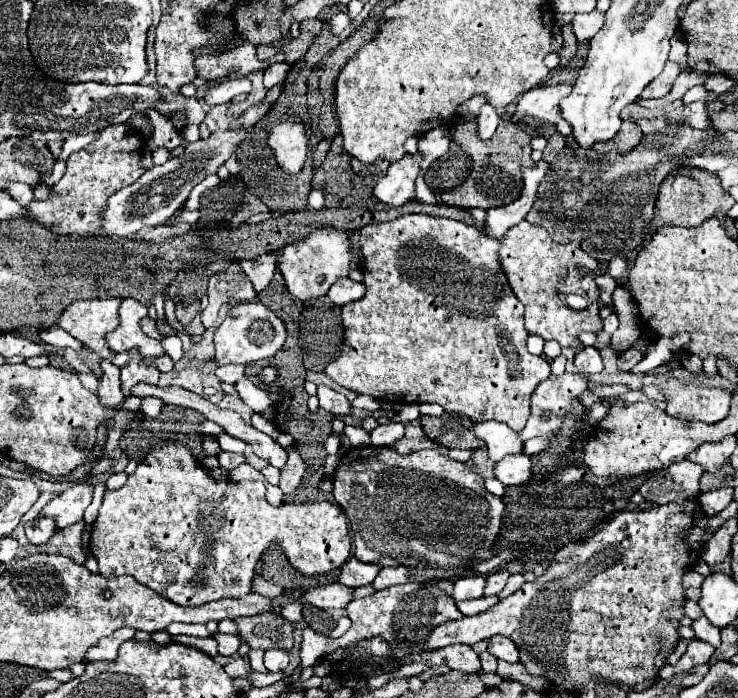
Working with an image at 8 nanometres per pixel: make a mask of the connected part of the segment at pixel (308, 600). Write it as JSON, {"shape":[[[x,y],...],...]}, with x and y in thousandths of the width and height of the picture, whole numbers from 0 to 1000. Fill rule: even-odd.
{"shape":[[[446,835],[427,844],[405,847],[402,861],[408,867],[421,867],[421,870],[435,870],[435,872],[467,870],[476,861],[476,844],[470,844],[462,835]]]}

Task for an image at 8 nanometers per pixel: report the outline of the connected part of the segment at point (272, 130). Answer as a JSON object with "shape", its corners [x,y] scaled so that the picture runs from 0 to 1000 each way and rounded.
{"shape":[[[383,173],[362,182],[362,205],[373,216],[375,234],[389,248],[402,248],[416,225],[416,202],[408,176]]]}

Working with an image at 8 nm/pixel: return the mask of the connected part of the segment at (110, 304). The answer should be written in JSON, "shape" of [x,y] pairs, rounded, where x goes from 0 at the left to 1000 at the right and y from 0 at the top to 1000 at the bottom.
{"shape":[[[161,428],[99,431],[99,437],[85,446],[77,466],[126,500],[134,511],[145,511],[148,497],[142,494],[142,477],[159,468],[159,440]]]}

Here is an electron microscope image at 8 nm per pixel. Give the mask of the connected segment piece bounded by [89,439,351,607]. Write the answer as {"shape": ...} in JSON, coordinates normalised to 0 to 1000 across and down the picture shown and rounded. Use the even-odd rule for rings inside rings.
{"shape":[[[221,629],[213,632],[205,646],[199,649],[199,655],[186,666],[186,672],[175,681],[172,692],[156,703],[145,703],[140,712],[140,723],[134,729],[134,741],[126,749],[123,758],[123,775],[121,775],[121,787],[129,795],[131,807],[134,807],[134,821],[145,824],[145,827],[161,827],[161,824],[178,824],[183,827],[191,838],[207,844],[210,850],[215,850],[224,858],[232,858],[234,864],[245,867],[245,870],[264,870],[264,867],[275,867],[275,864],[286,864],[302,855],[332,855],[335,850],[340,850],[343,841],[343,827],[346,827],[346,812],[351,807],[351,798],[367,784],[367,781],[378,781],[381,789],[386,792],[386,798],[392,801],[392,807],[411,824],[430,824],[430,821],[446,821],[451,815],[459,815],[476,792],[476,758],[473,758],[473,746],[470,738],[465,735],[465,729],[457,721],[383,721],[378,726],[370,726],[362,721],[359,715],[359,695],[351,689],[327,689],[318,692],[313,686],[294,686],[289,683],[275,666],[272,660],[259,649],[256,640],[248,640],[240,632],[232,629]]]}

